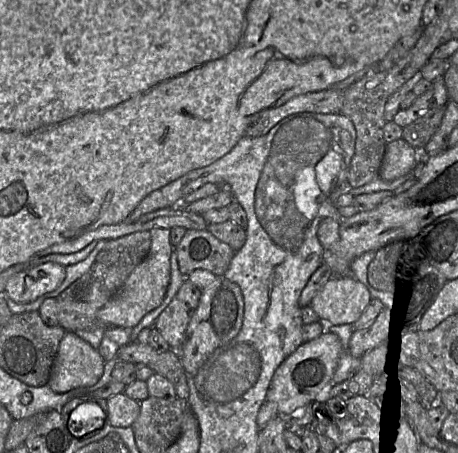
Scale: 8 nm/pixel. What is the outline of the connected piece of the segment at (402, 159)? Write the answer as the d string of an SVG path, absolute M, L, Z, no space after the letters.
M402 138L387 143L378 177L384 181L392 181L409 175L419 160L420 152Z

